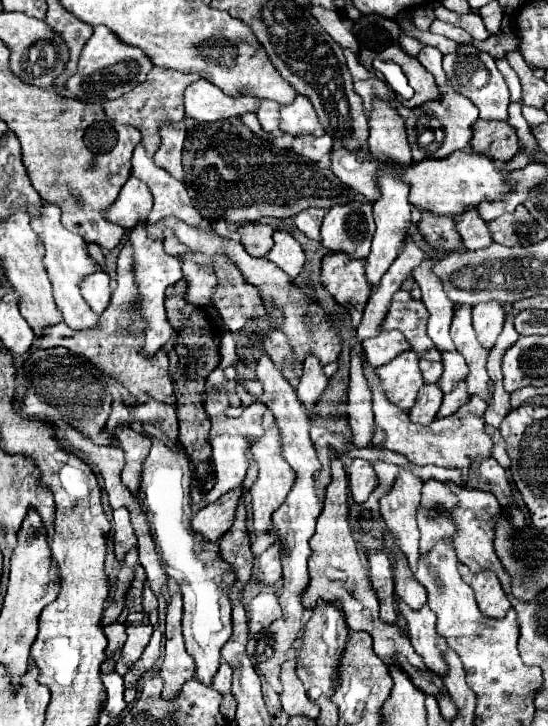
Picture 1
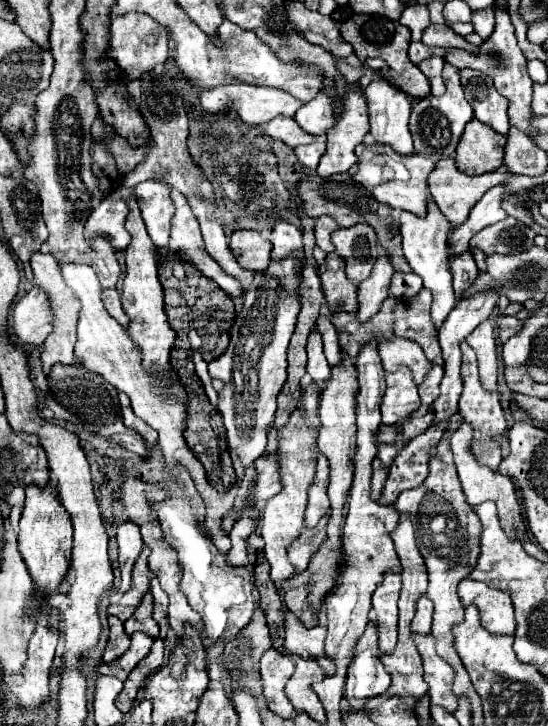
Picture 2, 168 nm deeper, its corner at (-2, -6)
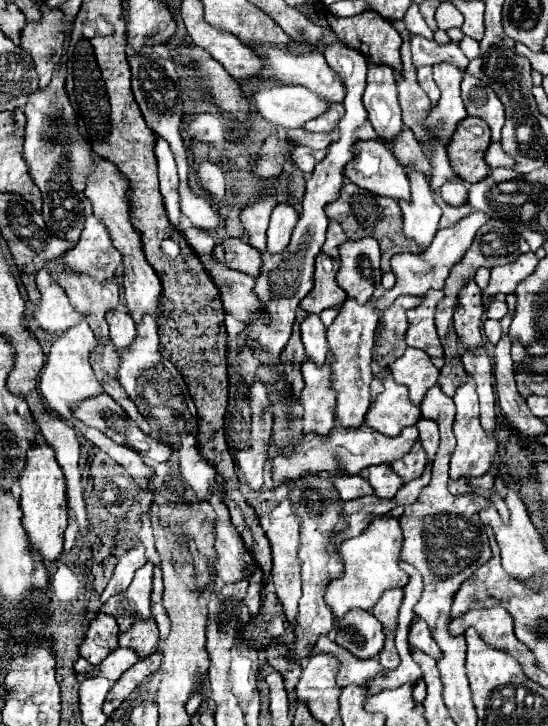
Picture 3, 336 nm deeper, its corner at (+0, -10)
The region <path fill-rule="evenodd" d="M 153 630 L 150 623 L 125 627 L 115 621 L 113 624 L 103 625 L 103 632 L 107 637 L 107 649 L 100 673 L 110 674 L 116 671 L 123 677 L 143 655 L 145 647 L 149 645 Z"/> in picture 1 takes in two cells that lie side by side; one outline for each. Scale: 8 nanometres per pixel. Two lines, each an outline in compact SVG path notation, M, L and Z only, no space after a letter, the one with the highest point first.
M118 621L113 624L103 625L103 632L107 637L107 649L105 651L105 661L100 668L101 674L110 674L115 671L121 649L126 642L126 627Z
M150 623L140 626L127 626L126 627L126 642L121 649L121 655L118 658L115 671L117 674L123 675L132 669L135 662L141 658L145 647L149 645L151 635L153 635L153 626Z

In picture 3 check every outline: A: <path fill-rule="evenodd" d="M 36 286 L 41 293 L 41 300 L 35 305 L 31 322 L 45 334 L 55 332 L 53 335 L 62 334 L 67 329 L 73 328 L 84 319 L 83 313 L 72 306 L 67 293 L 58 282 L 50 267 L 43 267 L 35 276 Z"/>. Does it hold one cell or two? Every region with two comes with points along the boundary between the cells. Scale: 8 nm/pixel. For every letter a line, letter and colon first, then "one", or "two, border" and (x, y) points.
A: one

